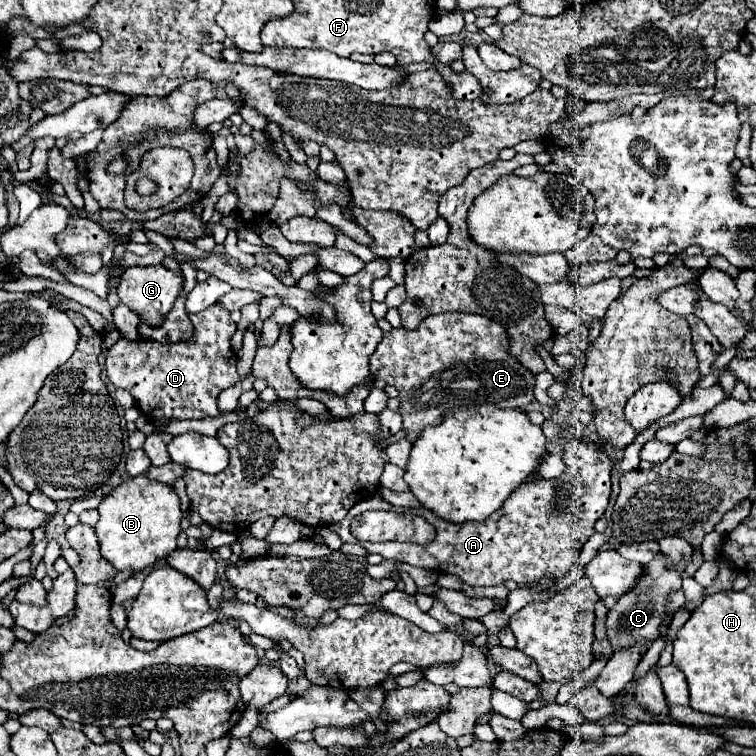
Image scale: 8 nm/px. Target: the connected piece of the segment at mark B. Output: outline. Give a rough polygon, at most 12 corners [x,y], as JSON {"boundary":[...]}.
{"boundary":[[146,473],[98,505],[102,557],[140,571],[176,551],[180,499]]}

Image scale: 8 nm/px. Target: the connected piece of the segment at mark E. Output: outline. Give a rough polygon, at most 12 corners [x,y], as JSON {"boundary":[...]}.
{"boundary":[[472,313],[384,333],[370,371],[410,441],[456,407],[524,409],[534,373]]}

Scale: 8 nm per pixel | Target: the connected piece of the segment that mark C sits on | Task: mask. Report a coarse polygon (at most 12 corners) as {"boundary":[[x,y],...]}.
{"boundary":[[666,555],[620,597],[606,619],[616,649],[646,651],[660,637],[668,593],[686,563],[666,571]]}

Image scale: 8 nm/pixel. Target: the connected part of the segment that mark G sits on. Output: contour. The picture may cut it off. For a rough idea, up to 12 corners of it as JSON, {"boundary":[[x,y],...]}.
{"boundary":[[164,265],[130,267],[120,301],[152,327],[164,321],[184,275]]}

